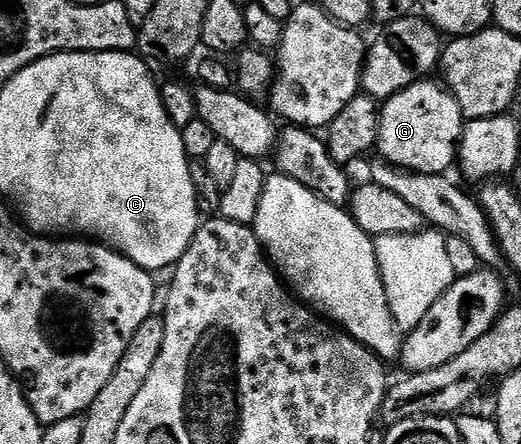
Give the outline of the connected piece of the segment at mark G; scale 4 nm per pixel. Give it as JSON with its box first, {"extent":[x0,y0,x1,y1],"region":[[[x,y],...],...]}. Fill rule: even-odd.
{"extent":[377,80,465,174],"region":[[[420,80],[409,88],[397,92],[392,98],[382,103],[379,115],[381,128],[379,129],[379,145],[377,154],[390,166],[397,166],[401,170],[411,170],[415,174],[447,174],[456,165],[459,156],[459,141],[463,135],[465,119],[457,100],[448,92],[447,87],[438,81]]]}

